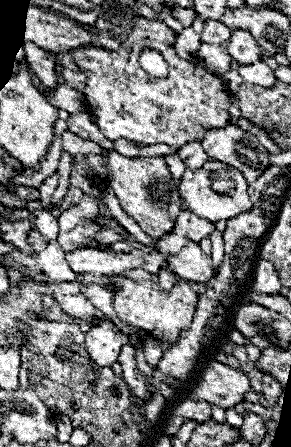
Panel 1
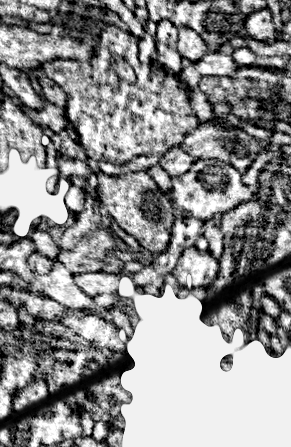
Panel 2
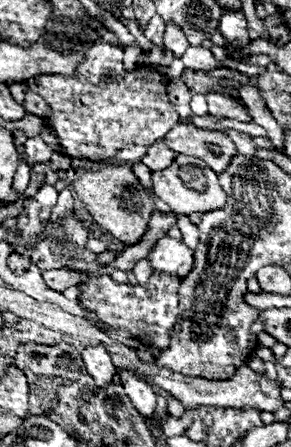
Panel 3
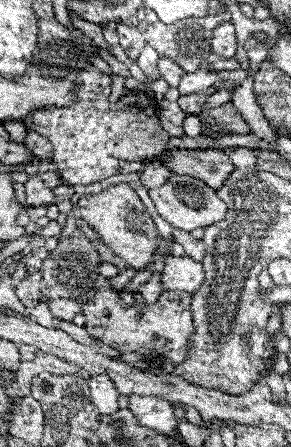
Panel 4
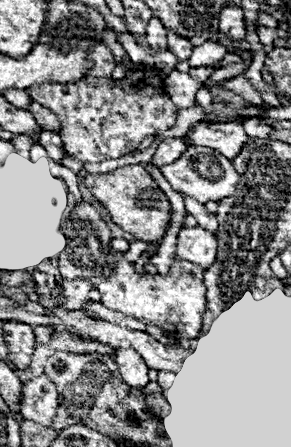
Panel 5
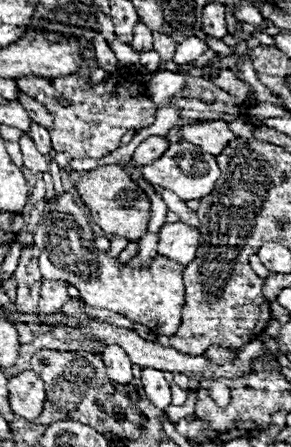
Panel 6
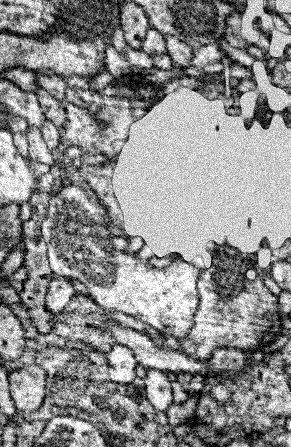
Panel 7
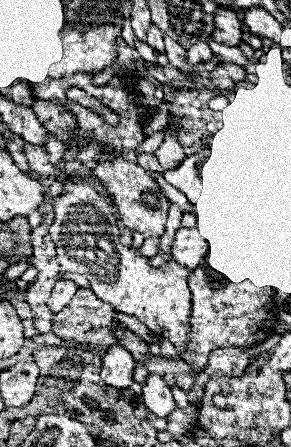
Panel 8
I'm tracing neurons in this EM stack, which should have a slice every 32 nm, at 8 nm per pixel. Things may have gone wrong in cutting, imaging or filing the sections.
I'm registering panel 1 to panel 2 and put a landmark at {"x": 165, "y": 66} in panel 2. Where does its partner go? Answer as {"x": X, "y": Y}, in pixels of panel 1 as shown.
{"x": 206, "y": 65}

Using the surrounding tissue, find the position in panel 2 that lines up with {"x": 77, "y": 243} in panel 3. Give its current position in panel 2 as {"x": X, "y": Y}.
{"x": 110, "y": 251}

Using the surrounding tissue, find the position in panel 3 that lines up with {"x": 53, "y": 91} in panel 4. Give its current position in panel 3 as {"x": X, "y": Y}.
{"x": 63, "y": 63}

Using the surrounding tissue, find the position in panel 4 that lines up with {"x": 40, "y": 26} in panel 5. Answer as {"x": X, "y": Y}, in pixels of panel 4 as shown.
{"x": 35, "y": 46}

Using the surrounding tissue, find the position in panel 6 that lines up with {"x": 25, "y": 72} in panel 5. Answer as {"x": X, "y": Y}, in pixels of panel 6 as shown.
{"x": 10, "y": 62}

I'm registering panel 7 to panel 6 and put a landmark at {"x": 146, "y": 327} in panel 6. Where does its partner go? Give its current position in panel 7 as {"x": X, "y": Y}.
{"x": 155, "y": 326}

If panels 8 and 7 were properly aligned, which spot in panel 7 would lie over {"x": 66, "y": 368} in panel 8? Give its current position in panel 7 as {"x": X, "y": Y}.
{"x": 73, "y": 371}

